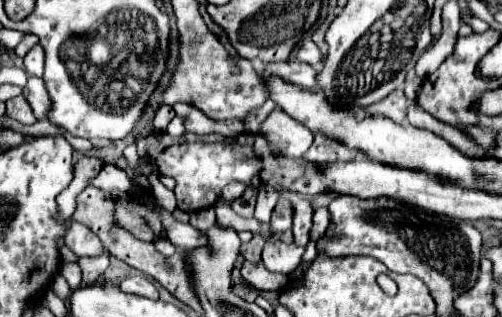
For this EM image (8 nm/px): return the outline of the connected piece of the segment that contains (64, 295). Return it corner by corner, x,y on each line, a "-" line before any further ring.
57,274
57,276
53,278
53,280
51,281
50,288
60,299
64,301
66,301
69,298
69,295
71,293
70,286
60,274

